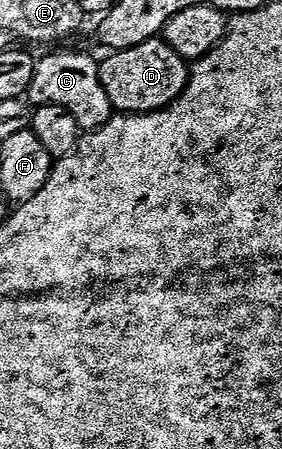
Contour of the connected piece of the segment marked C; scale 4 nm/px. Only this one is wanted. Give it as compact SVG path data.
M60 50L57 54L46 55L45 58L37 57L34 80L30 80L30 88L26 98L33 107L57 106L58 108L66 108L66 112L70 112L70 116L74 116L74 120L78 120L80 129L84 132L100 130L114 116L110 96L106 96L106 88L102 88L100 62L97 59L92 59L88 54L79 54L76 50Z

